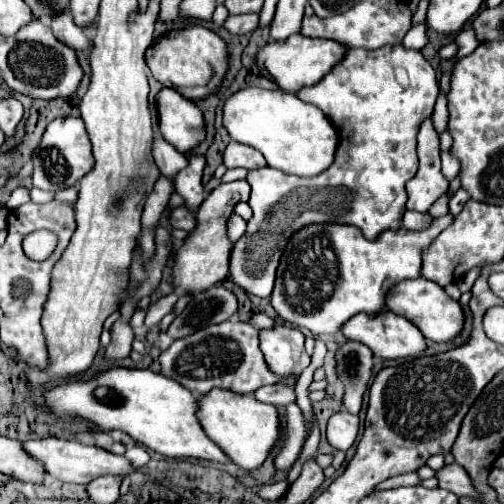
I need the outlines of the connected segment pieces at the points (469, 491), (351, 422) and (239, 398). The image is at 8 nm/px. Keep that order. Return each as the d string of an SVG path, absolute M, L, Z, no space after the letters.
M450 463L444 469L440 469L436 473L436 477L438 477L438 487L440 489L452 491L456 497L470 497L474 501L482 501L478 489L474 489L472 479L466 475L466 471L460 465Z
M348 411L332 413L332 417L328 419L326 437L334 449L346 451L354 443L356 435L358 435L358 415L350 415Z
M212 389L198 399L198 423L206 435L226 453L226 457L242 469L256 469L264 463L268 451L278 439L278 411L254 399L254 395L238 395L226 389Z

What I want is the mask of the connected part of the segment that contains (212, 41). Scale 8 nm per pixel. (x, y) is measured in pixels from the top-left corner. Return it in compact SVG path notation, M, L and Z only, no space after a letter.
M188 25L184 29L172 29L170 33L156 39L154 45L146 51L146 63L154 75L156 81L160 81L164 87L176 89L186 99L204 99L212 91L218 89L228 63L228 49L226 43L210 29L202 25Z

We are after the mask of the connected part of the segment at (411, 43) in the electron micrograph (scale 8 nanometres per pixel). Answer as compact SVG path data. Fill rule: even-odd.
M418 23L418 25L414 25L408 33L406 33L406 37L404 37L404 41L402 41L402 45L404 47L408 47L408 49L424 49L424 45L428 43L428 37L426 35L427 26L425 23Z

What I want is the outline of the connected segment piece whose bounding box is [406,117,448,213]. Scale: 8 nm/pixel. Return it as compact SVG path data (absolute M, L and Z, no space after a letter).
M430 117L422 121L418 131L418 157L420 169L406 185L406 209L426 213L430 205L448 191L448 181L440 171L440 137Z

